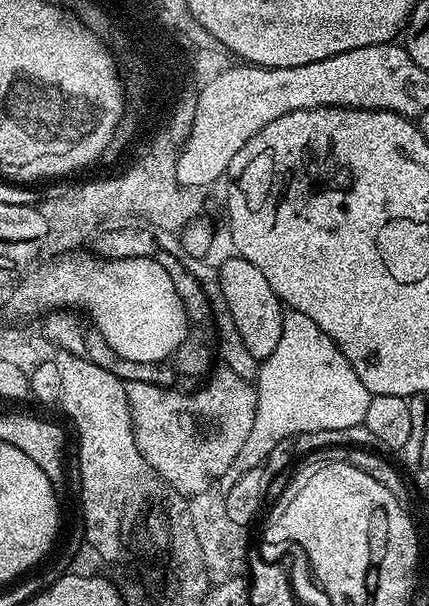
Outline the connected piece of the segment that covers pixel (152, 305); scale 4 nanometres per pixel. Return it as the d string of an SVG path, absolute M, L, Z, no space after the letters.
M91 255L83 260L63 260L65 264L59 264L58 266L50 266L47 274L34 274L30 276L29 281L26 282L26 286L23 287L20 292L19 299L25 300L30 307L36 312L48 312L51 308L81 308L82 311L88 312L88 316L92 319L91 327L102 334L102 338L106 338L106 342L110 342L110 347L114 349L114 354L118 354L122 358L130 359L133 362L142 363L154 363L159 364L166 361L169 358L175 357L176 352L180 349L180 344L188 336L188 329L190 327L190 312L184 306L184 297L178 294L178 290L175 289L174 284L171 281L170 275L166 270L159 265L156 258L151 256L142 257L122 257L120 259L97 259L98 262L93 260Z

